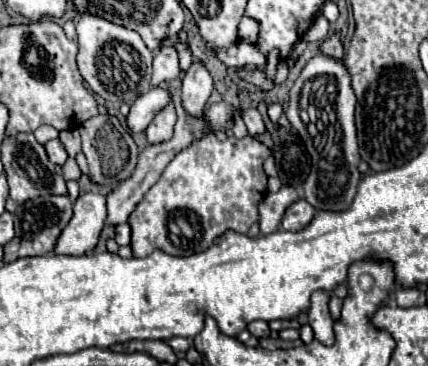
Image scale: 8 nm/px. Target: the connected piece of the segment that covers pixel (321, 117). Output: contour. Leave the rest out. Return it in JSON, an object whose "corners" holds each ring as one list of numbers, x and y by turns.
{"corners":[[314,55,302,69,290,89,286,117,310,155,310,173,304,181,304,199,318,211,344,211,354,199,360,183,358,141,354,127,354,91,350,91,350,75,342,61,328,55]]}

